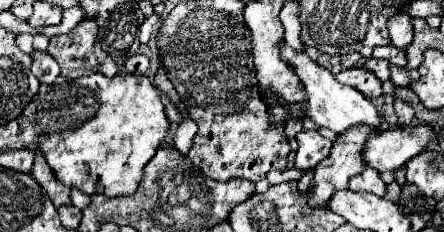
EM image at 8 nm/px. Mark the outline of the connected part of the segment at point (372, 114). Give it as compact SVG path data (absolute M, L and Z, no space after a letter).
M283 40L283 42L279 42L279 56L283 62L287 62L295 70L295 74L299 76L299 82L305 90L305 104L303 104L305 118L309 118L317 126L325 126L337 134L345 132L353 124L367 124L367 126L375 126L375 128L381 126L381 118L379 118L375 106L365 96L361 96L361 92L353 90L351 86L341 84L333 72L329 72L327 68L313 62L305 50L293 50Z

